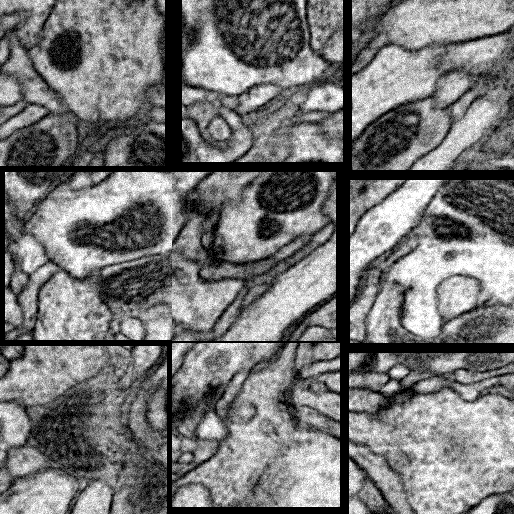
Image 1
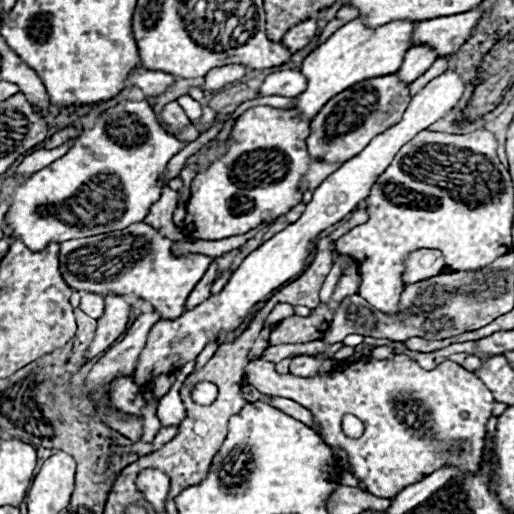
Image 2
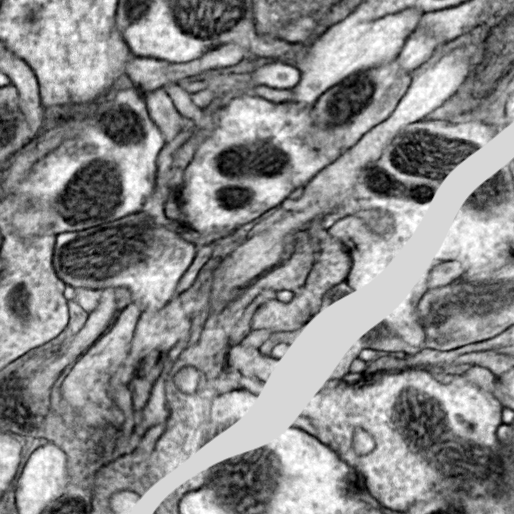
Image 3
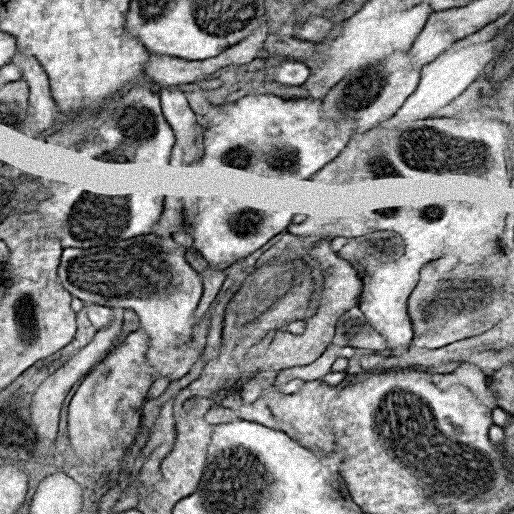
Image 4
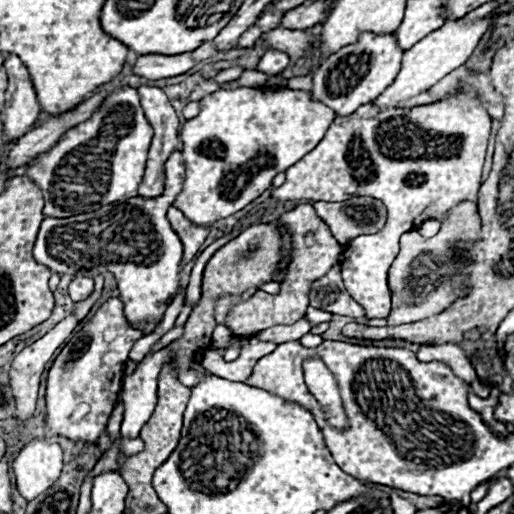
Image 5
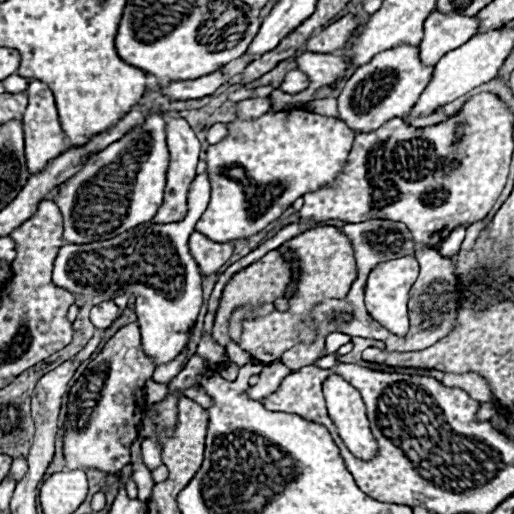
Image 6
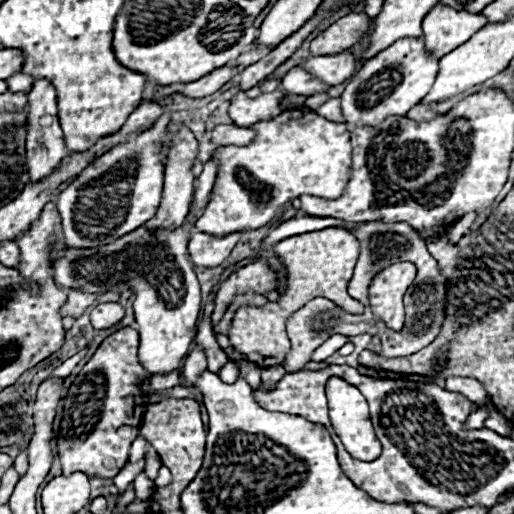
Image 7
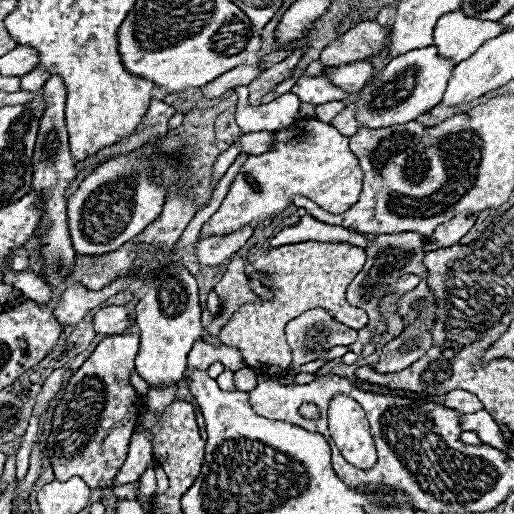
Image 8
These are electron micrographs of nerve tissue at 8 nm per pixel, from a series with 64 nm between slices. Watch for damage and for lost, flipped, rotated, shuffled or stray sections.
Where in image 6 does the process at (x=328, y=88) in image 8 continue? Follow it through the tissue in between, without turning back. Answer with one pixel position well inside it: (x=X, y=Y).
(x=295, y=82)

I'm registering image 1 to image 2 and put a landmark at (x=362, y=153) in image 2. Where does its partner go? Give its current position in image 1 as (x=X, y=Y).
(x=404, y=185)

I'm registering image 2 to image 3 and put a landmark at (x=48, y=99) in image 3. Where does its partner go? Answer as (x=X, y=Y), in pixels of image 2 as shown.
(x=57, y=108)

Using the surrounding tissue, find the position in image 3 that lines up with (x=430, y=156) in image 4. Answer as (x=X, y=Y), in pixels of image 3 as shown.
(x=420, y=159)

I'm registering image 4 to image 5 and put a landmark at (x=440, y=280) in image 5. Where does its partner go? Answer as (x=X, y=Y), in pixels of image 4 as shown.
(x=460, y=307)

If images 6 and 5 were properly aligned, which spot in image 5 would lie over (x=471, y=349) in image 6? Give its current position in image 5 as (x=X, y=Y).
(x=449, y=328)

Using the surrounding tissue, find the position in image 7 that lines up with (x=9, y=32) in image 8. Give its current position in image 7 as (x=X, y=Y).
(x=0, y=33)

